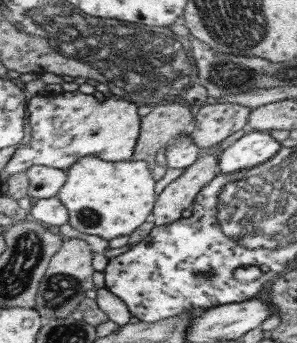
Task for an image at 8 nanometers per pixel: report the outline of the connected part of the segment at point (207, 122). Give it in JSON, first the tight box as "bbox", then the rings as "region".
{"bbox":[189,102,250,150],"region":[[[224,102],[206,103],[194,111],[194,130],[189,134],[190,140],[204,150],[218,144],[227,136],[235,137],[246,130],[250,108]]]}

